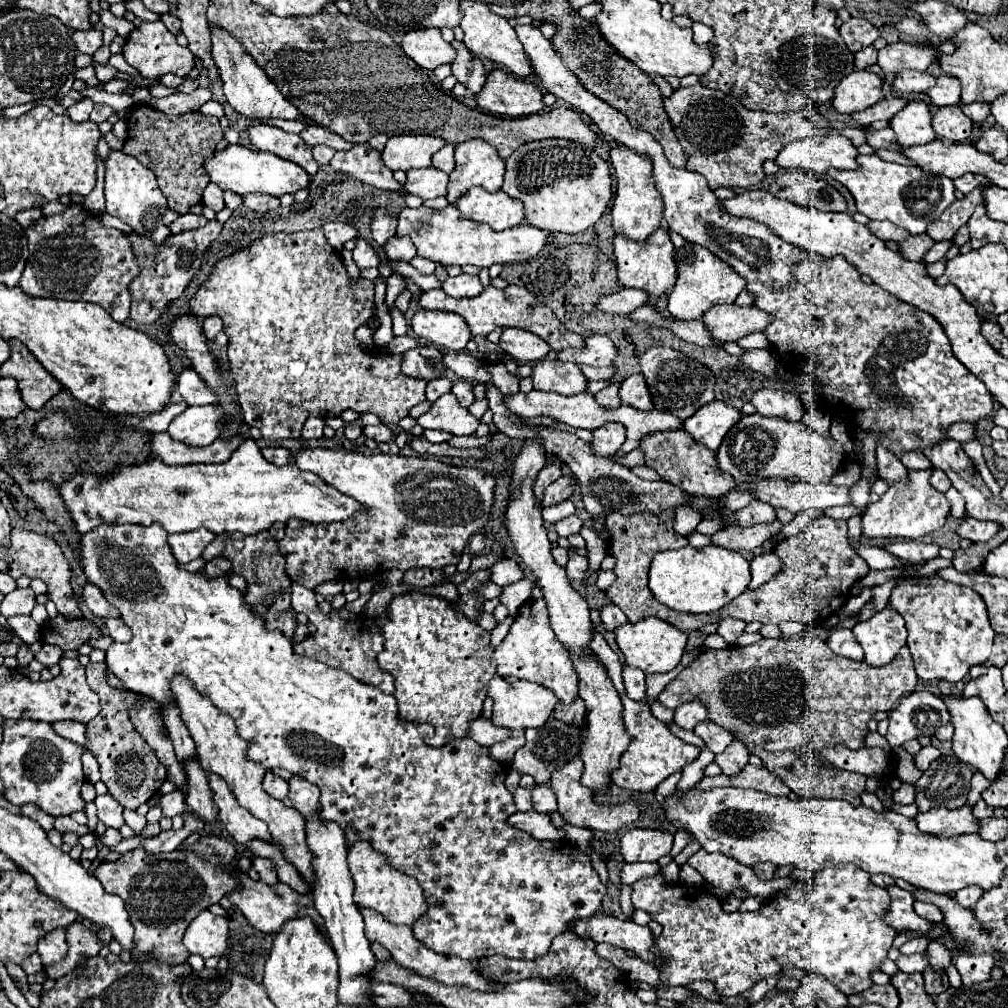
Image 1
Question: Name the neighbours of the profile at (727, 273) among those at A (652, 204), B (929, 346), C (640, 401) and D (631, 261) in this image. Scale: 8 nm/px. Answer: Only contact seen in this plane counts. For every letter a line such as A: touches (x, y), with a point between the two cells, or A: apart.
A: apart
B: touches (721, 259)
C: apart
D: touches (676, 272)

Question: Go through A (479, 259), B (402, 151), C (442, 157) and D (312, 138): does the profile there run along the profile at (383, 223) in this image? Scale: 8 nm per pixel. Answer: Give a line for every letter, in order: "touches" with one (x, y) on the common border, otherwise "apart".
A: touches (396, 225)
B: apart
C: apart
D: apart

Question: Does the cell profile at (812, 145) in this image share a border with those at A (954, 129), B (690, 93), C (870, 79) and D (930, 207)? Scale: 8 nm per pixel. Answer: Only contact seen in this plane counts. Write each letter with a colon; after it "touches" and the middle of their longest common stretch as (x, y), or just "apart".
A: apart
B: touches (798, 139)
C: apart
D: touches (845, 169)

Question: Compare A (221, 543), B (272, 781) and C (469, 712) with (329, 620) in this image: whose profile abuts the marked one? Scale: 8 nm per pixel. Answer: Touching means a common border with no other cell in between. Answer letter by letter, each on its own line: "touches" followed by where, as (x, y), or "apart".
A: touches (291, 599)
B: apart
C: touches (382, 650)

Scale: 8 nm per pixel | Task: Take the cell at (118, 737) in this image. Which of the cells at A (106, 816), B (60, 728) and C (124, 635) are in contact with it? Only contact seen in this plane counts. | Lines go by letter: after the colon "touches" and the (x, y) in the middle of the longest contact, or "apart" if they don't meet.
A: touches (116, 800)
B: touches (85, 735)
C: apart

